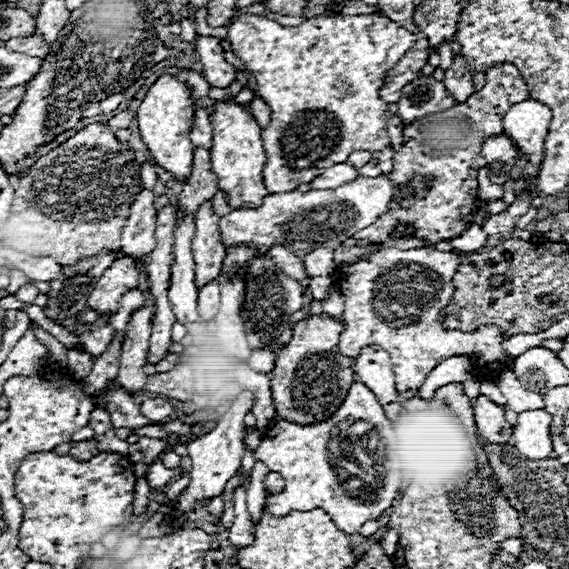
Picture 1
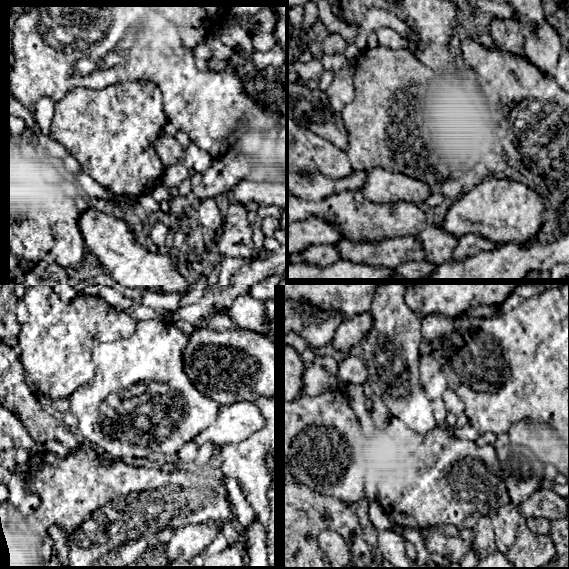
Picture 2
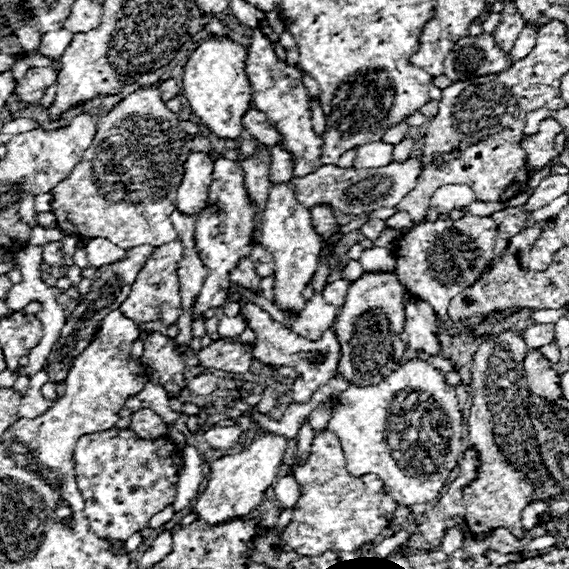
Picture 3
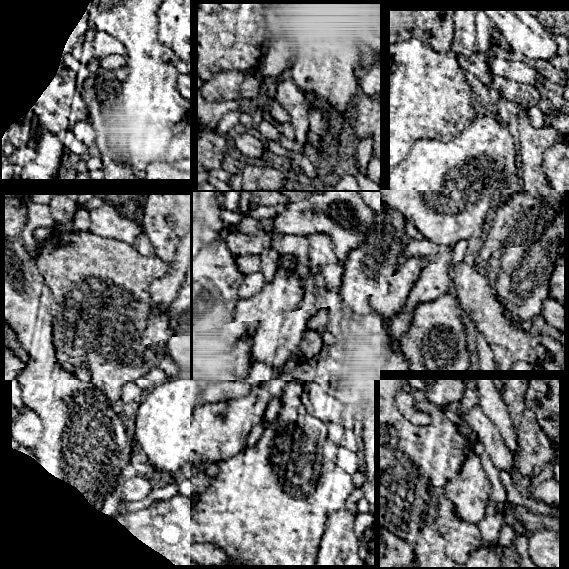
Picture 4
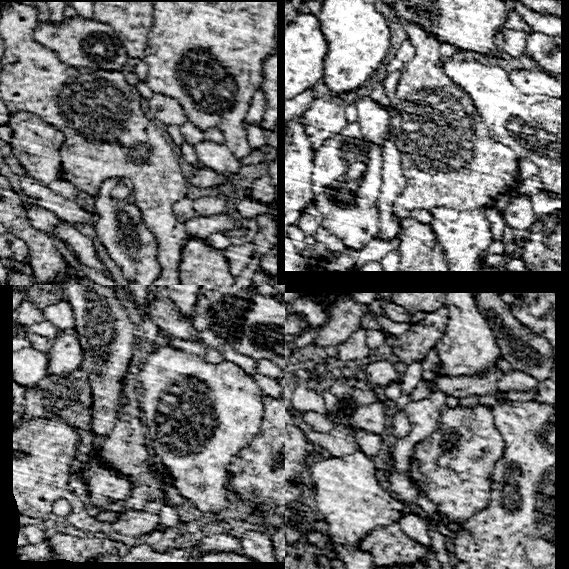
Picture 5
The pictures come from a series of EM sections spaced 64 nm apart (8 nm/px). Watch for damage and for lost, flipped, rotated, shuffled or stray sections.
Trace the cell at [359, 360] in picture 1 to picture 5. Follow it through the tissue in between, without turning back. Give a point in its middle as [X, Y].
[106, 135]

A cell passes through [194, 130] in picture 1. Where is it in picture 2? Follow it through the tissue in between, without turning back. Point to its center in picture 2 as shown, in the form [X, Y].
[470, 244]

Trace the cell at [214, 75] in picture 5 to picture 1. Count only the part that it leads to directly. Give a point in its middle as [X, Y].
[318, 79]

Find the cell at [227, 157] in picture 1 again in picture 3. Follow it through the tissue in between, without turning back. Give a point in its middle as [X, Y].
[278, 94]

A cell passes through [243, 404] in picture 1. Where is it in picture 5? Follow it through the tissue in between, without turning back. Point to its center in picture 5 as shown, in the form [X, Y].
[349, 494]

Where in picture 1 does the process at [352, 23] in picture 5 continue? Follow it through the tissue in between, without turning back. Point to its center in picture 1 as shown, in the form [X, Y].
[166, 113]

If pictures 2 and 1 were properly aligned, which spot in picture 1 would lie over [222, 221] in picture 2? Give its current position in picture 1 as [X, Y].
[160, 394]

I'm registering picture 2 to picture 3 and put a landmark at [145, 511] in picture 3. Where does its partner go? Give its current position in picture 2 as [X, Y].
[85, 152]

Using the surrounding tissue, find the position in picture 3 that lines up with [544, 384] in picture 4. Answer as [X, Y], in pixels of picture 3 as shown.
[562, 270]

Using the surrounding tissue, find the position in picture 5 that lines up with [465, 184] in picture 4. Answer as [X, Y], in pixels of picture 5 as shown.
[197, 426]

